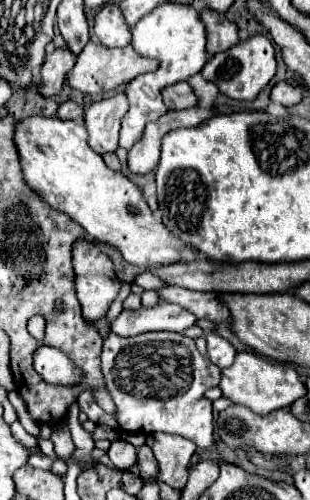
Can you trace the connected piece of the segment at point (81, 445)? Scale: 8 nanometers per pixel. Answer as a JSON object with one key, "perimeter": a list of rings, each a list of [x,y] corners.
{"perimeter":[[[73,404],[67,414],[67,418],[68,427],[75,444],[75,452],[73,452],[69,458],[63,458],[63,460],[65,460],[67,464],[69,464],[71,460],[77,460],[77,462],[83,466],[83,470],[91,470],[91,468],[95,468],[95,466],[99,464],[99,460],[91,456],[91,452],[93,452],[93,448],[95,448],[95,440],[93,440],[91,432],[87,432],[87,430],[81,426],[81,422],[79,422],[77,416],[79,416],[79,404]]]}

